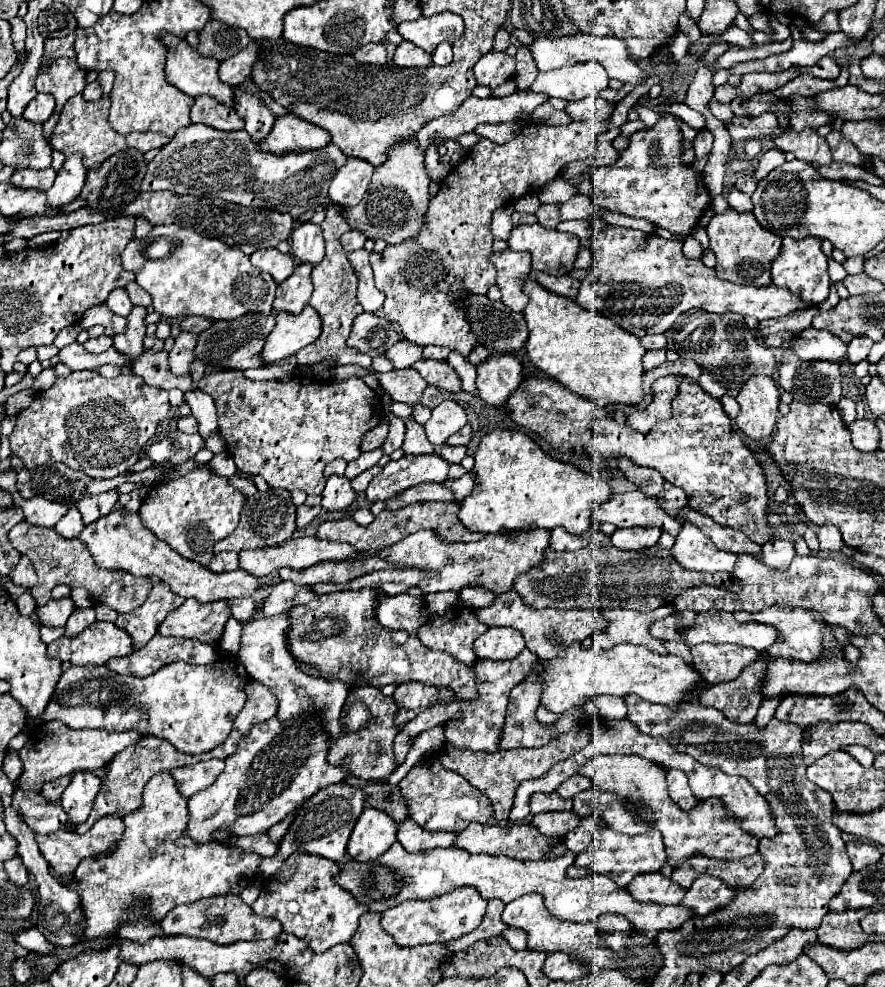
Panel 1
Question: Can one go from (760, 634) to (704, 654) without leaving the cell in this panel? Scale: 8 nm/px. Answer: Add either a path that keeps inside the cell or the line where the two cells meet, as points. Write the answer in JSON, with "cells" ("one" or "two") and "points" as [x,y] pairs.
{"cells":"two","points":[[690,648],[701,643],[730,643],[735,644],[736,646],[751,648],[752,650],[758,651],[762,656]]}

